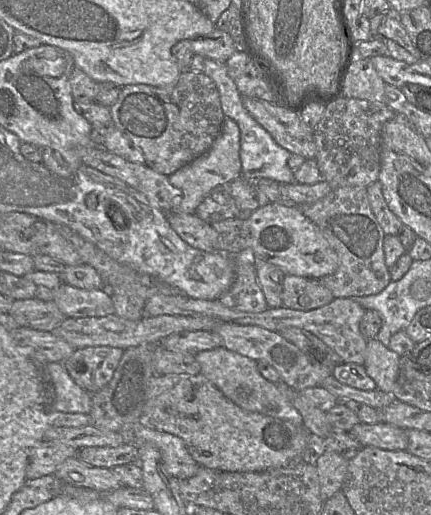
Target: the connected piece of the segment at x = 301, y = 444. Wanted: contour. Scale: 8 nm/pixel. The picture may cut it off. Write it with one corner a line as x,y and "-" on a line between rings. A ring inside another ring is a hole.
202,374
196,376
163,375
153,377
148,384
145,396
143,420
155,430
164,431
180,437
184,441
192,458
201,467
229,472
261,472
268,469
284,467
292,463
298,463
299,460
302,459
312,438
304,426
298,426
287,420
243,410
227,399
223,393

